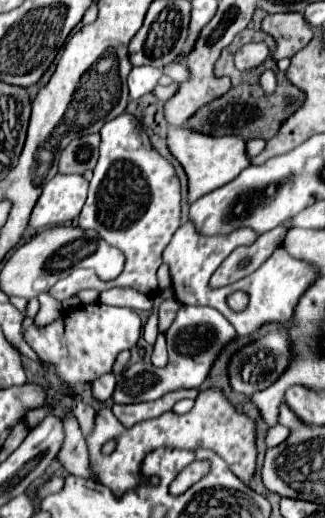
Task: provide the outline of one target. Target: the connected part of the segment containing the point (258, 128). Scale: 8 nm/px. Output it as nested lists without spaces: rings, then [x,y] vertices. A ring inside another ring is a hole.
[[[243,30],[235,36],[235,40],[223,48],[219,60],[215,62],[215,76],[229,76],[231,78],[231,88],[227,94],[223,94],[221,98],[209,102],[207,106],[201,106],[189,120],[187,120],[187,126],[195,132],[201,132],[201,134],[209,134],[209,136],[241,136],[245,140],[249,138],[263,138],[263,140],[269,140],[277,134],[279,126],[299,108],[299,102],[291,104],[291,106],[283,106],[283,98],[285,96],[293,96],[295,98],[295,90],[291,90],[291,84],[287,82],[285,74],[279,72],[279,86],[277,90],[271,94],[271,96],[265,96],[261,86],[259,86],[259,76],[261,76],[261,66],[255,68],[255,70],[237,70],[235,64],[233,64],[233,54],[235,54],[235,48],[241,48],[241,44],[249,44],[249,42],[255,42],[255,40],[263,40],[267,46],[275,46],[275,40],[265,34],[263,30]]]

